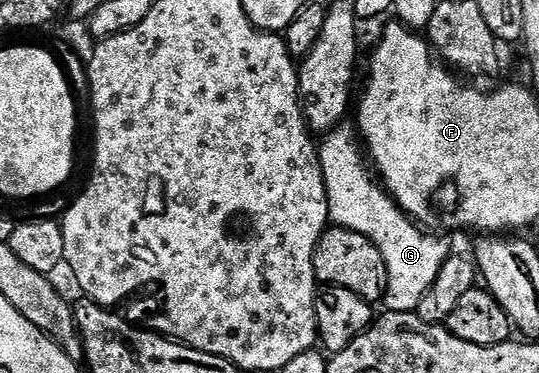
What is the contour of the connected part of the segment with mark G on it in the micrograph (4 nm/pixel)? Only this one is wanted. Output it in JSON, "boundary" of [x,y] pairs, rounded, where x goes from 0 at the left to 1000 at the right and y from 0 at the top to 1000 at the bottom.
{"boundary":[[[644,332],[623,338],[597,373],[590,394],[596,461],[603,472],[603,515],[610,536],[614,595],[623,606],[647,611],[655,622],[670,622],[670,633],[692,643],[707,686],[714,686],[716,828],[729,842],[761,842],[776,834],[788,783],[796,783],[826,697],[840,678],[840,660],[822,641],[827,635],[794,622],[755,582],[751,566],[699,485],[690,448],[677,432],[668,383],[657,381],[657,370],[662,370],[660,351],[653,340],[651,349]]]}

